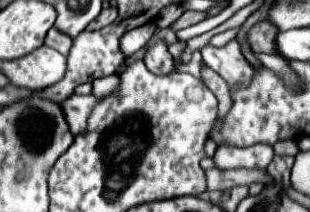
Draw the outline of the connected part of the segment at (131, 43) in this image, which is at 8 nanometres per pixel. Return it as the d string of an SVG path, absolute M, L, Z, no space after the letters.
M151 21L138 29L132 29L130 33L126 33L122 37L122 53L126 57L130 57L132 53L136 53L138 49L142 49L144 45L147 45L152 35L156 31L155 22Z

